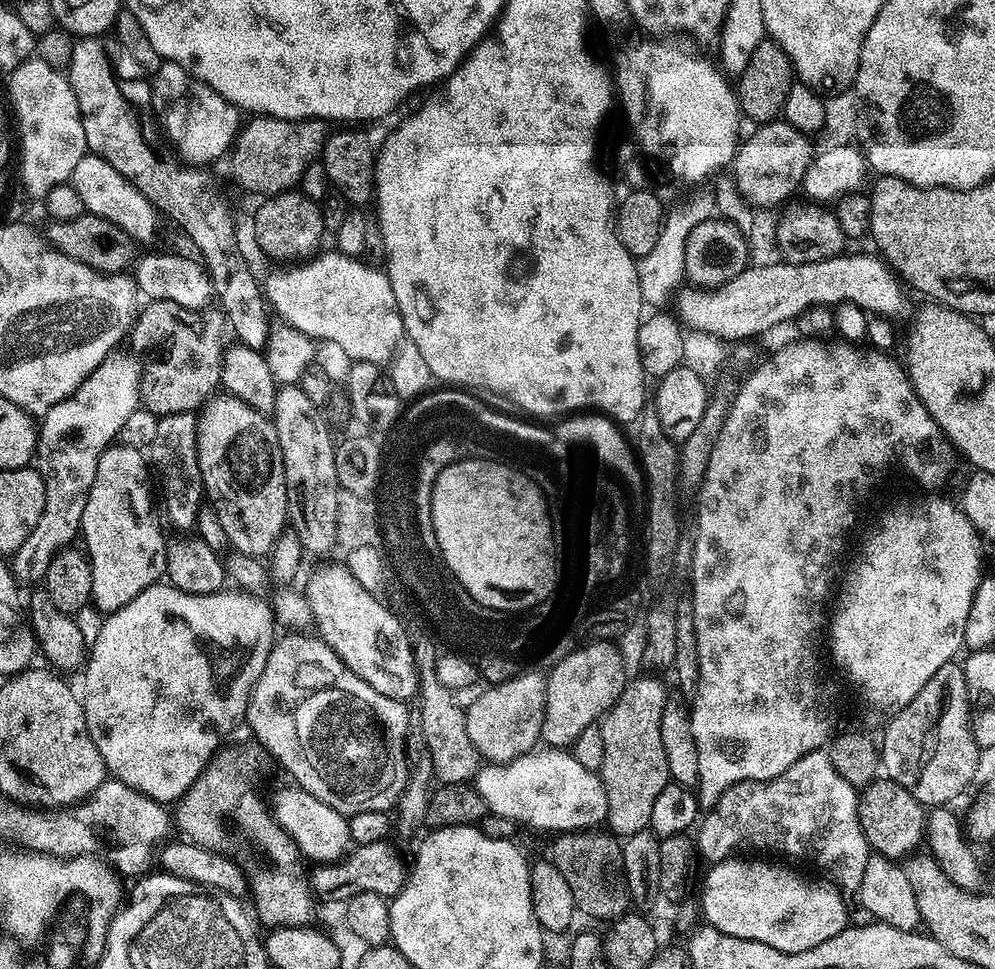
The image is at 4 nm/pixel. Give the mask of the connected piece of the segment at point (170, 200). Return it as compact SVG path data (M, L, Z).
M85 36L77 39L72 45L70 62L66 75L70 86L74 90L74 98L78 98L78 110L82 118L82 130L86 130L86 142L89 153L114 166L126 182L133 184L140 193L146 197L157 210L157 213L169 216L182 231L188 232L192 244L197 248L199 259L202 261L208 277L212 279L212 290L215 303L219 311L223 312L227 327L239 343L251 348L263 349L268 338L270 321L268 322L268 308L266 296L262 291L261 281L256 281L250 265L244 261L240 253L240 240L236 237L236 224L232 221L232 212L224 205L224 200L212 189L208 181L207 171L196 166L189 166L181 162L171 151L163 152L162 149L152 149L148 145L148 136L144 133L144 120L151 121L152 90L147 79L144 80L119 80L112 69L112 60L104 49L103 39L95 36Z

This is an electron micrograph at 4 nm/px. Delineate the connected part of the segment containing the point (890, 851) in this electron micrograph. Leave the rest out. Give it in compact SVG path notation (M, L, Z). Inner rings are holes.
M887 778L872 780L859 793L856 809L866 842L875 855L899 861L919 849L916 848L919 844L921 847L924 840L925 805L918 803L910 790L898 786L898 782Z

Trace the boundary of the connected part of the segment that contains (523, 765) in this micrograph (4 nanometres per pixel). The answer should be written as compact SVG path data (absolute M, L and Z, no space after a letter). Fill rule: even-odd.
M540 746L531 750L531 752L524 753L523 755L519 756L519 758L512 760L508 764L494 764L491 762L487 763L486 765L483 765L478 771L474 779L474 787L476 787L479 793L482 794L482 798L488 806L489 813L496 814L506 819L511 819L514 822L516 822L517 825L520 826L528 824L530 827L536 828L538 830L550 830L552 831L552 834L563 834L566 832L583 831L597 827L607 819L608 815L608 807L606 806L605 786L603 782L600 780L599 775L582 766L582 764L572 756L571 751L568 751L564 748L561 749L553 748L551 746Z

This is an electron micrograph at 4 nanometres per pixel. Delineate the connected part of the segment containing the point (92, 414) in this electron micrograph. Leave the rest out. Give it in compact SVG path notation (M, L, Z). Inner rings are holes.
M111 352L86 377L82 386L74 390L74 394L54 405L39 421L34 460L40 477L44 479L46 506L42 510L42 518L38 518L38 526L30 530L30 538L26 538L11 557L10 567L17 581L43 581L54 554L69 547L75 541L72 539L77 539L82 510L86 510L86 498L90 494L90 486L94 486L98 458L119 437L116 435L135 414L136 408L138 412L141 407L140 366L125 352Z

